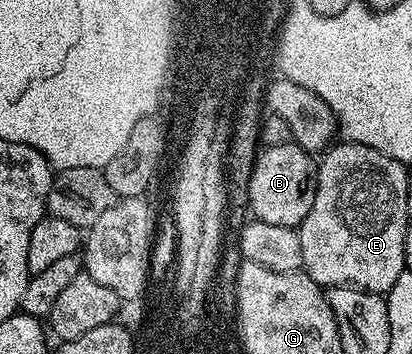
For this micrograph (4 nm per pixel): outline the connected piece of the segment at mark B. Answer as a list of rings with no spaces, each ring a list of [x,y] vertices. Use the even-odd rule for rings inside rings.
[[[292,141],[263,147],[255,159],[253,177],[247,190],[252,216],[269,225],[285,225],[298,229],[305,221],[309,209],[313,209],[316,174],[317,163],[312,152],[305,150],[298,143]]]

